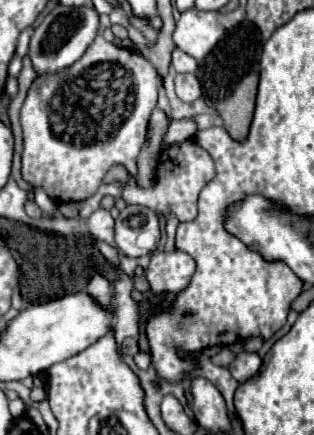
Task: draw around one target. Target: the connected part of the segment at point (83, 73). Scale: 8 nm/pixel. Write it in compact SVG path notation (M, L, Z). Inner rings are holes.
M98 34L84 56L68 66L68 70L38 76L30 86L20 110L20 124L24 132L22 178L32 188L42 188L56 204L62 204L90 198L98 190L104 174L114 164L124 164L130 174L136 174L136 156L146 140L148 118L156 108L156 102L156 68L142 54L106 42Z

